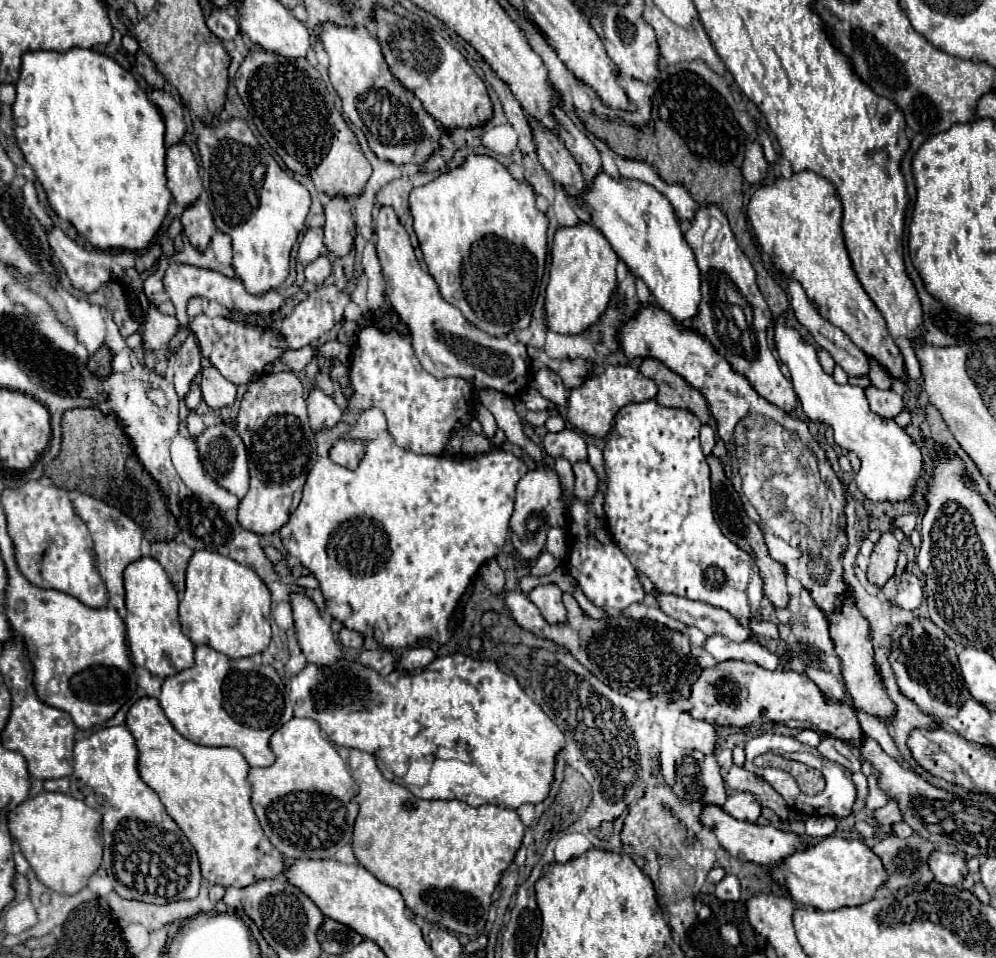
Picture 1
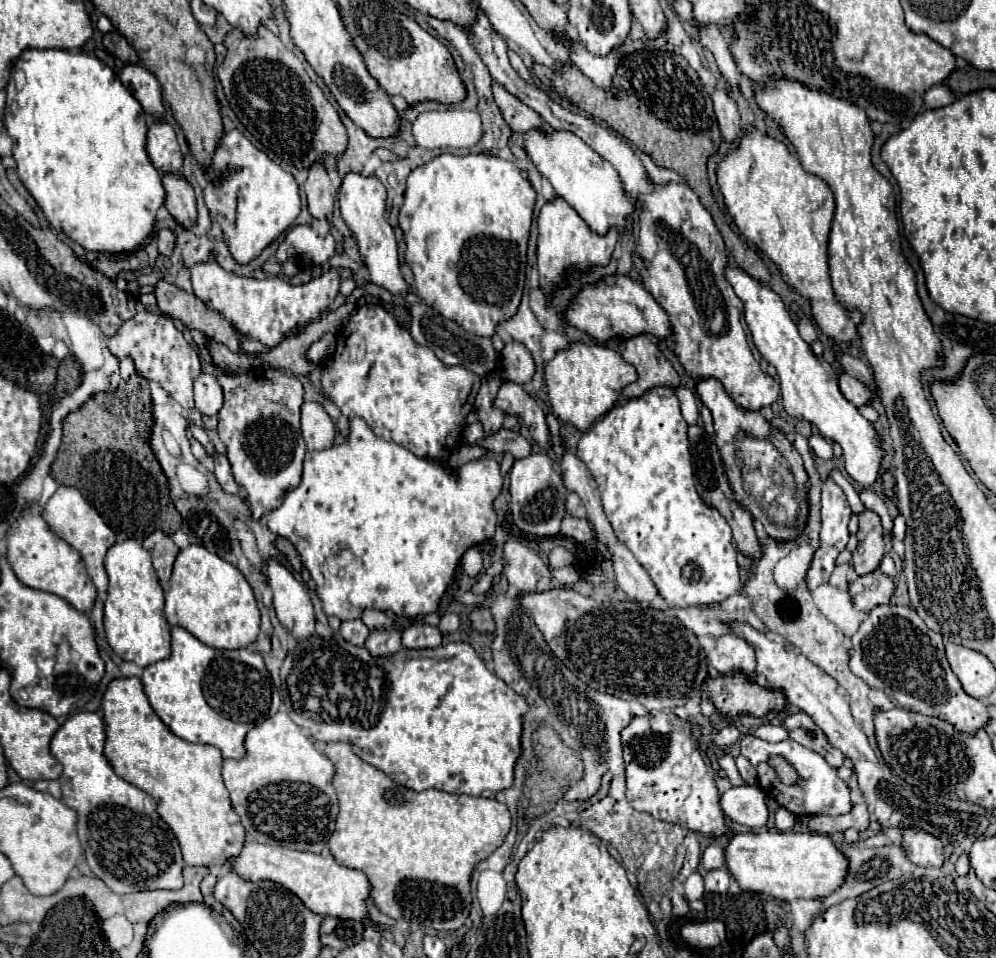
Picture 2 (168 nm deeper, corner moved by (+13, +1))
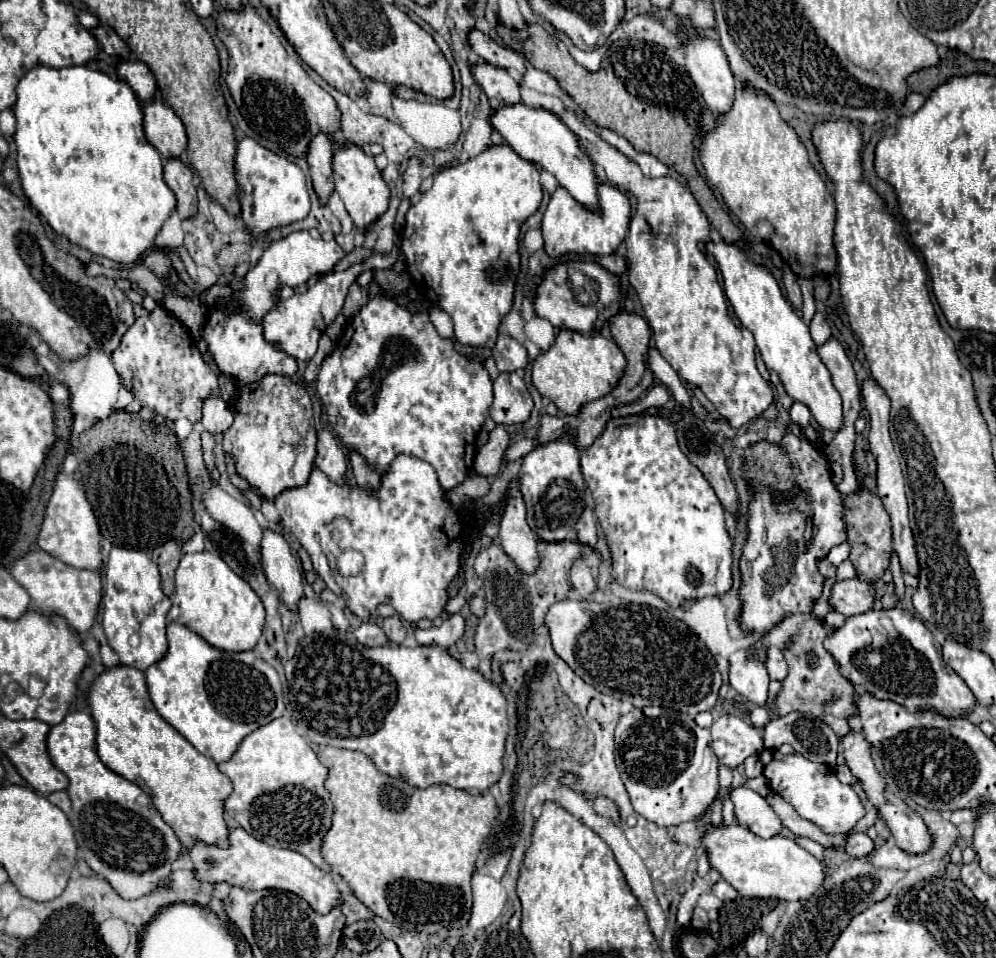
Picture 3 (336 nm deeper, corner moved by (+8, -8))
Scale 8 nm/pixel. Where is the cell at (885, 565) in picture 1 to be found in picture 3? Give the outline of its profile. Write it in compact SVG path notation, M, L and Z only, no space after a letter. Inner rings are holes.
M862 489L856 495L848 495L844 497L844 503L848 507L846 511L846 525L848 525L848 541L852 545L852 553L850 553L850 561L854 563L854 569L858 573L858 577L862 581L874 583L878 581L884 571L888 569L890 563L890 555L892 555L892 529L890 529L890 517L880 501L878 495L868 493L866 489Z

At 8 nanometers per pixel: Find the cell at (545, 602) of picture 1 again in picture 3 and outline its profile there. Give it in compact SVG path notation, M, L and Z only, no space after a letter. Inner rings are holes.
M510 485L510 501L500 519L500 543L520 573L534 575L540 569L536 539L526 523L526 507L522 495L518 489L514 489L514 485Z

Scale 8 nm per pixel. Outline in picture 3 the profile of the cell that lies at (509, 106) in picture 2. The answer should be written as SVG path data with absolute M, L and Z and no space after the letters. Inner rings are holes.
M480 63L472 69L472 75L494 105L522 103L520 87L518 87L518 81L514 79L512 73L498 69L498 67L492 67L488 63Z

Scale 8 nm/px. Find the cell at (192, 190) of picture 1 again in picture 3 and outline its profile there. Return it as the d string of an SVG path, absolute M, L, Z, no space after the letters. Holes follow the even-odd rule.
M158 99L142 103L142 107L144 107L144 133L148 143L154 145L162 157L180 159L180 155L188 147L188 137L182 121L170 107L166 107Z

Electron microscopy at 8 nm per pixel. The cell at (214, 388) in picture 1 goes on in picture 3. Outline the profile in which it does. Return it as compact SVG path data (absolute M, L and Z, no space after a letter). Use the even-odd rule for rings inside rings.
M208 397L204 401L202 425L212 435L222 435L232 425L232 413L222 397Z

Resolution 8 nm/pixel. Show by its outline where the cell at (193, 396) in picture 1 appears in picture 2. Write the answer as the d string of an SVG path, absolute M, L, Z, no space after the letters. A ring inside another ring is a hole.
M139 310L133 318L123 322L115 336L109 338L107 346L111 354L119 360L133 358L135 370L141 376L143 372L151 372L151 378L159 382L161 388L185 410L193 408L193 382L201 374L201 360L197 348L185 338L185 334L171 318L155 310Z

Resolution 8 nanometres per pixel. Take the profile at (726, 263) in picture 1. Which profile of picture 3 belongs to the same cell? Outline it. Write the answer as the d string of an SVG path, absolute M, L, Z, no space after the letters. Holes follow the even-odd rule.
M564 109L558 115L582 141L584 151L590 155L590 159L598 165L598 169L604 173L604 179L614 185L616 189L624 193L632 193L636 197L636 215L630 221L630 231L626 239L626 261L628 261L628 279L632 287L636 289L646 319L654 333L654 343L660 355L672 365L672 369L686 381L688 385L700 387L704 395L714 403L718 413L734 427L742 427L762 415L772 403L774 403L774 391L772 385L762 379L762 375L756 369L754 363L754 337L744 331L742 327L736 327L728 313L724 291L718 283L716 267L710 263L706 253L700 249L700 245L706 245L712 241L710 237L710 221L696 203L694 195L688 187L680 185L672 177L660 177L652 179L642 175L642 169L636 161L622 155L618 149L614 149L610 143L606 143L598 133L594 133L572 109Z

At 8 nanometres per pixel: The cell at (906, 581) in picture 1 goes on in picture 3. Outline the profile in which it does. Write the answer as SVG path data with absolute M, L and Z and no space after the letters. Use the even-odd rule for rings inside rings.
M848 579L848 581L838 581L832 587L832 597L830 605L844 613L846 617L866 613L874 607L876 601L876 589L860 579Z

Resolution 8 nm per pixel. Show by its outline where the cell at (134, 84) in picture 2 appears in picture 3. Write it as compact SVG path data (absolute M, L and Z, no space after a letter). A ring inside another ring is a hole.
M130 59L130 61L122 61L120 67L118 67L118 77L120 81L124 81L140 101L150 101L154 99L156 95L156 81L154 81L154 75L150 73L150 69L136 61L136 59Z

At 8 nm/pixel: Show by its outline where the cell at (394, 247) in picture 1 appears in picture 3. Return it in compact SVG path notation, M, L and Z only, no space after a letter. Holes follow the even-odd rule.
M346 145L334 153L334 177L336 177L336 193L346 205L348 215L352 217L354 225L368 233L372 225L388 211L390 203L390 189L382 179L382 173L374 165L374 157L368 157L362 149L354 145Z

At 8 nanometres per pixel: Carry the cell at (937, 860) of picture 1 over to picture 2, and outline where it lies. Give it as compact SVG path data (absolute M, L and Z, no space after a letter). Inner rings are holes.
M899 826L901 848L907 858L917 866L941 866L943 864L943 844L939 838L925 830L911 830L911 826Z

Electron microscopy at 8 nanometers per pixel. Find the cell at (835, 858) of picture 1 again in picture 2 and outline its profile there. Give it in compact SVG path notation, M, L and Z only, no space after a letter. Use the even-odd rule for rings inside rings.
M737 832L729 838L725 848L725 862L731 876L737 880L741 890L763 892L773 898L791 902L797 898L817 900L839 888L847 874L847 858L835 848L829 836L815 832Z

